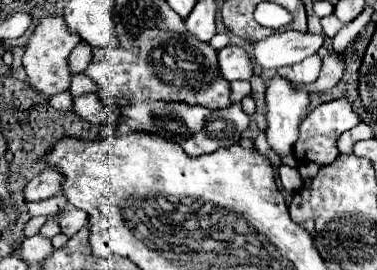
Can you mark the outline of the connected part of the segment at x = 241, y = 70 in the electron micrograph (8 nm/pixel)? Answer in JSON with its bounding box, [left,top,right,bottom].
[217,45,253,81]

